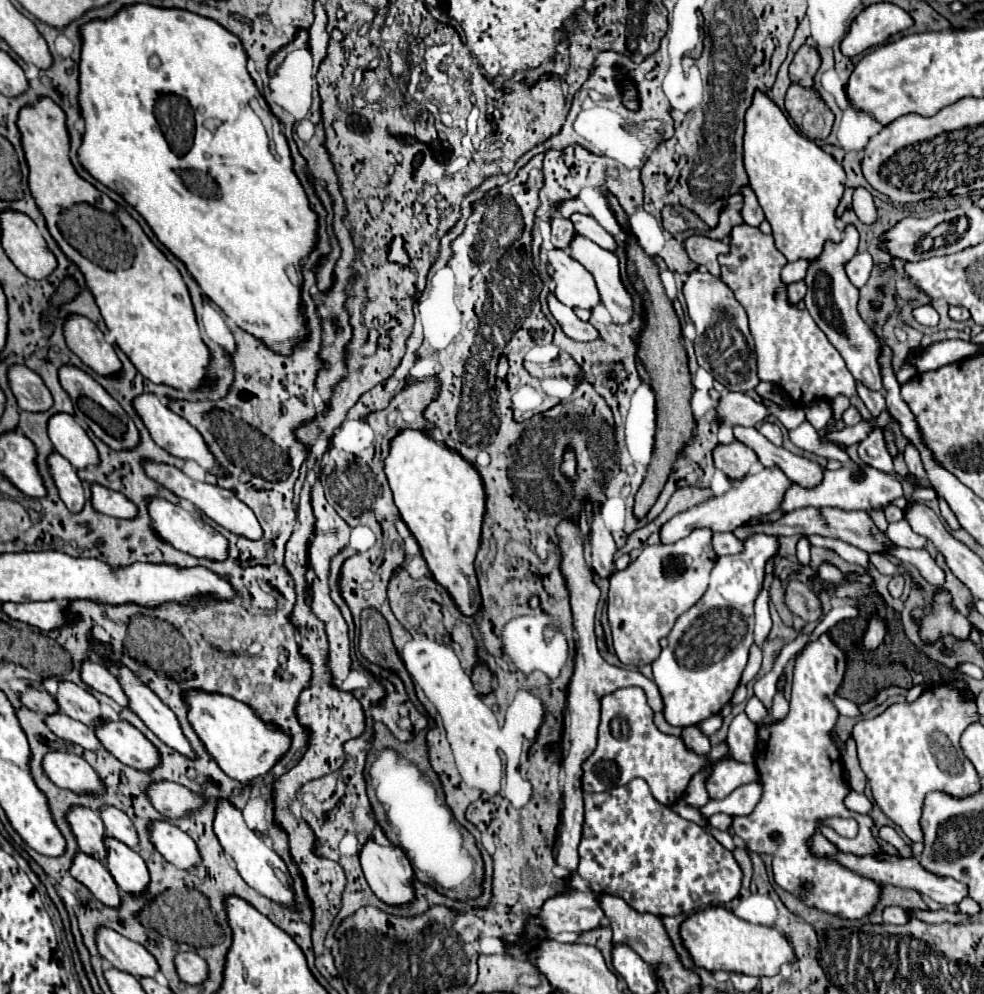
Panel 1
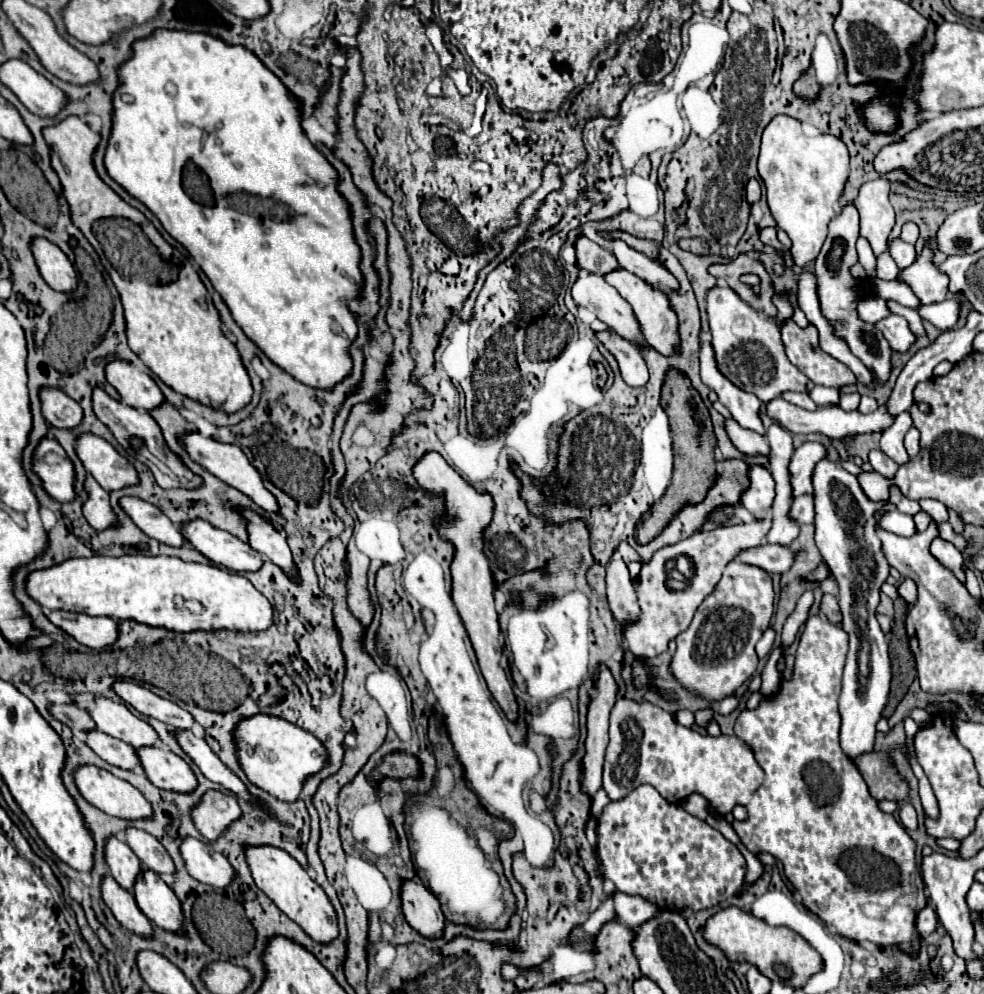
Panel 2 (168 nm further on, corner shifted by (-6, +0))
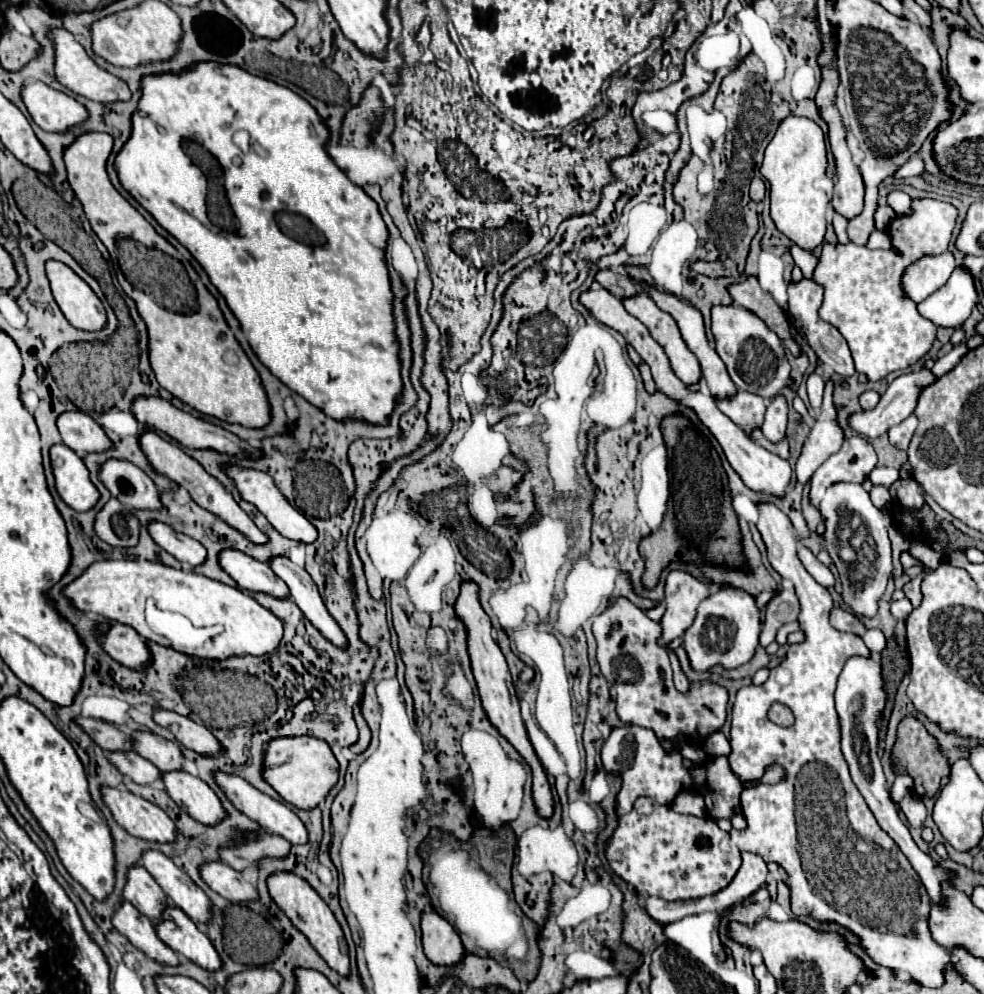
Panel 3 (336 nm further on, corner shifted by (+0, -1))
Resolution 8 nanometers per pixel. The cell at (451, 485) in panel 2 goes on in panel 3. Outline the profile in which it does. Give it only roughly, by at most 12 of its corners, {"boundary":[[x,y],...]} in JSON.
{"boundary":[[464,583],[456,613],[482,707],[532,771],[536,813],[554,799],[530,745],[508,663],[492,637],[476,583]]}

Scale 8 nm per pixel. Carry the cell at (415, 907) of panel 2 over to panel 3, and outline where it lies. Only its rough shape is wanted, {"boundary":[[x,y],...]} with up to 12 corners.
{"boundary":[[436,911],[422,913],[422,945],[434,965],[454,967],[466,949]]}

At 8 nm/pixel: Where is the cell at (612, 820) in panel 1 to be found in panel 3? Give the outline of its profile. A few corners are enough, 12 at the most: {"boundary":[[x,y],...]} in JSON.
{"boundary":[[640,797],[606,857],[638,893],[714,895],[738,847],[714,819]]}

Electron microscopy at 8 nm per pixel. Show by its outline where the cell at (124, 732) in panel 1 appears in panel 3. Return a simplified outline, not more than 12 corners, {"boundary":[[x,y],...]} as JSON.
{"boundary":[[186,771],[164,773],[166,793],[192,819],[218,825],[218,795]]}

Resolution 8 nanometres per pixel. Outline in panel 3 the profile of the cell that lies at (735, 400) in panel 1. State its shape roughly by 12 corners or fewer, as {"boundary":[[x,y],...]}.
{"boundary":[[930,369],[896,377],[876,409],[854,413],[852,429],[868,439],[914,413]]}

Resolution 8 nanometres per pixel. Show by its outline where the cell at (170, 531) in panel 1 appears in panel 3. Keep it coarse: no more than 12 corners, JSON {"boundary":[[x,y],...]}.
{"boundary":[[236,549],[220,553],[222,569],[240,589],[288,599],[288,585]]}

